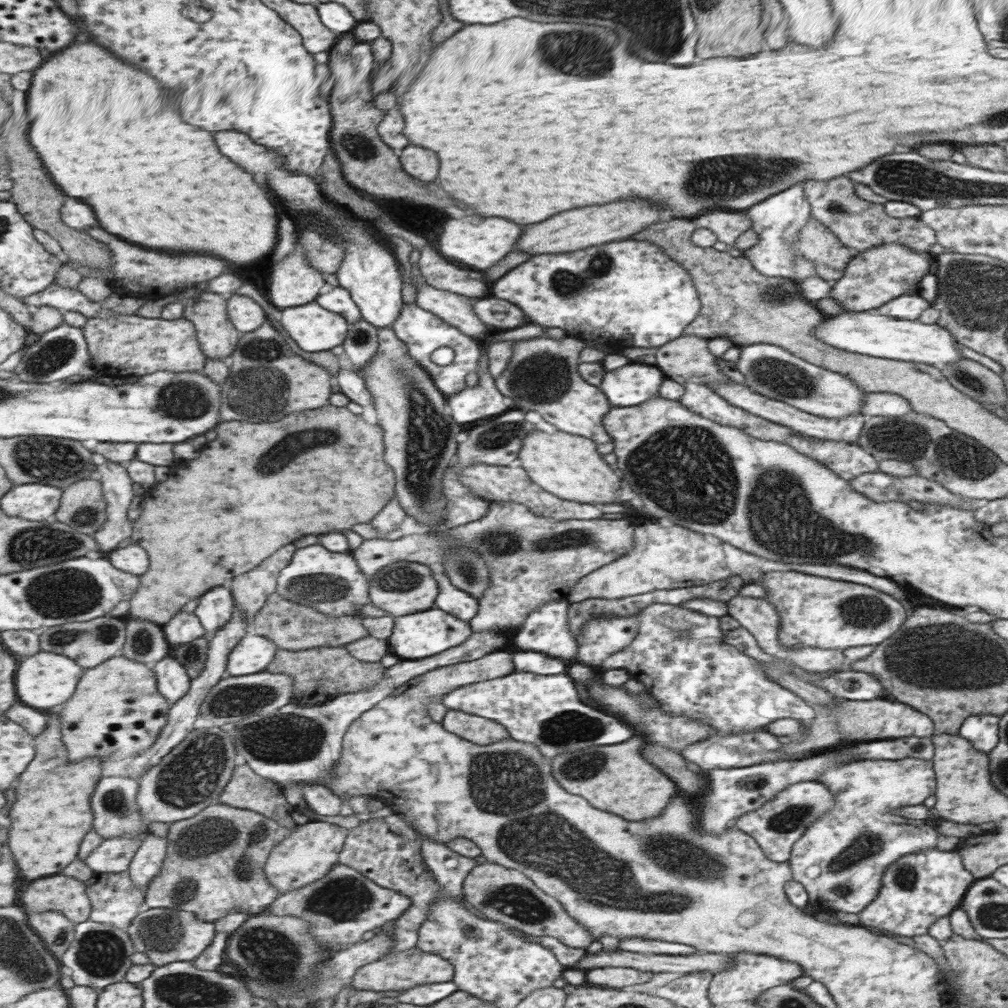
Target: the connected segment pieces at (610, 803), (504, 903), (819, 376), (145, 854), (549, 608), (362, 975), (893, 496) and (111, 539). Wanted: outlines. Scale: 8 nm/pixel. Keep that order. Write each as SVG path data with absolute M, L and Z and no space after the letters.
M635 730L634 737L618 746L589 744L566 752L553 760L552 776L570 794L590 798L590 802L594 802L598 810L610 810L612 814L630 818L634 822L660 816L678 787L668 776L664 776L658 768L642 758L642 746L654 743L654 739L650 736L646 738L647 736L646 732Z
M477 863L471 870L470 875L464 880L462 888L462 896L464 896L466 903L470 903L479 910L476 916L484 916L486 920L498 921L510 928L524 931L527 935L532 935L533 937L557 938L560 942L565 943L566 946L574 948L586 950L594 942L591 932L567 913L566 906L558 902L554 897L547 895L536 886L532 879L529 879L519 870L509 869L494 863Z
M770 343L741 346L736 368L744 376L745 385L753 392L817 417L839 419L862 413L861 410L865 409L868 393L864 387L857 386L849 375L806 362L806 359L781 346Z
M150 834L144 841L130 868L138 890L148 894L152 882L161 875L169 853L169 842L169 834L166 837Z
M551 600L529 614L528 620L514 633L515 650L532 650L575 662L577 641L571 635L567 608L570 602Z
M414 947L410 950L398 952L397 954L396 952L384 954L376 962L359 968L353 976L351 986L354 988L353 992L357 990L374 990L374 992L394 994L396 991L408 990L415 986L450 982L454 974L453 963L449 959Z
M880 469L873 473L862 474L860 477L848 480L849 485L860 494L867 496L874 502L902 502L914 500L914 502L927 502L927 504L947 504L948 506L961 506L961 508L980 508L986 503L985 499L965 499L946 490L938 482L914 476L890 476Z
M99 457L97 470L101 473L104 492L109 502L109 517L107 523L94 535L100 547L101 555L108 555L120 544L130 540L135 533L134 522L130 520L130 506L134 496L139 492L134 490L135 480L130 474L128 464L104 460Z

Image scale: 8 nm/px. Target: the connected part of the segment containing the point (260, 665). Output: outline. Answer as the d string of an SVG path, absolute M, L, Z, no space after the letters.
M266 635L245 636L231 654L228 675L246 676L269 670L281 648Z

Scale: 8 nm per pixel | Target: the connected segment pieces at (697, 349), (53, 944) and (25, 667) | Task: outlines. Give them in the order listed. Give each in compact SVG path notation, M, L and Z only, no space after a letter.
M682 335L657 350L656 365L670 376L683 376L709 387L730 380L717 365L718 357L709 350L708 339Z
M46 911L30 916L31 926L59 958L64 956L77 937L77 924L63 912Z
M42 652L34 658L28 658L19 666L20 672L17 674L17 687L19 697L27 705L34 708L61 708L76 693L81 684L82 677L87 673L87 669L80 666L76 660L68 656L60 656L56 652Z

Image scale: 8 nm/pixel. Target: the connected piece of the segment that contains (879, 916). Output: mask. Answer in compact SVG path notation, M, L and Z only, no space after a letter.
M937 847L921 850L918 853L905 854L886 867L882 878L882 888L878 896L860 913L861 926L887 930L898 936L915 937L926 934L931 924L939 918L948 916L961 904L968 888L975 882L968 872L958 849L940 851Z

